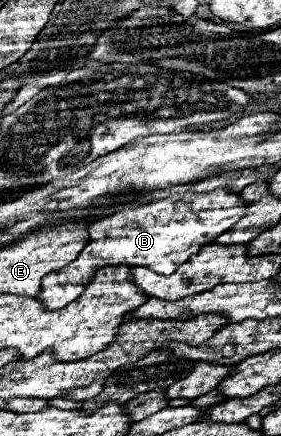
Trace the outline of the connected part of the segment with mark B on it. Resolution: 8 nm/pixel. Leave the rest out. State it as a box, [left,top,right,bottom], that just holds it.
[37,186,243,310]

